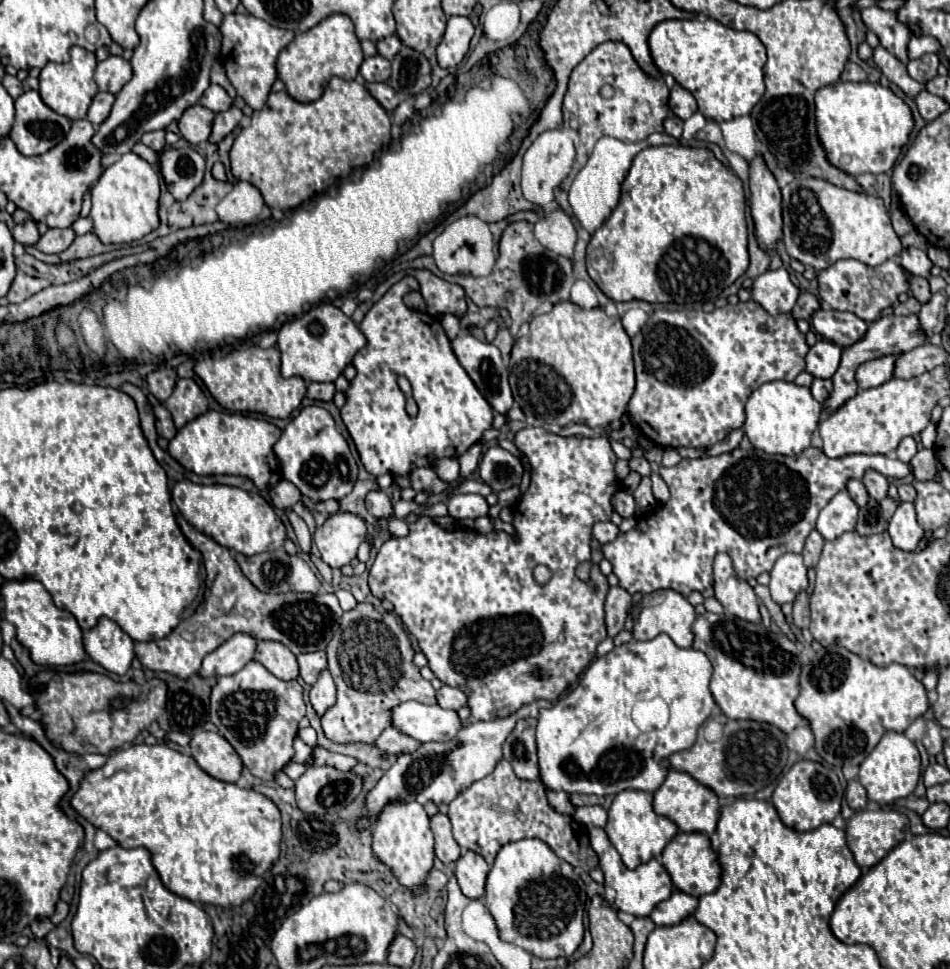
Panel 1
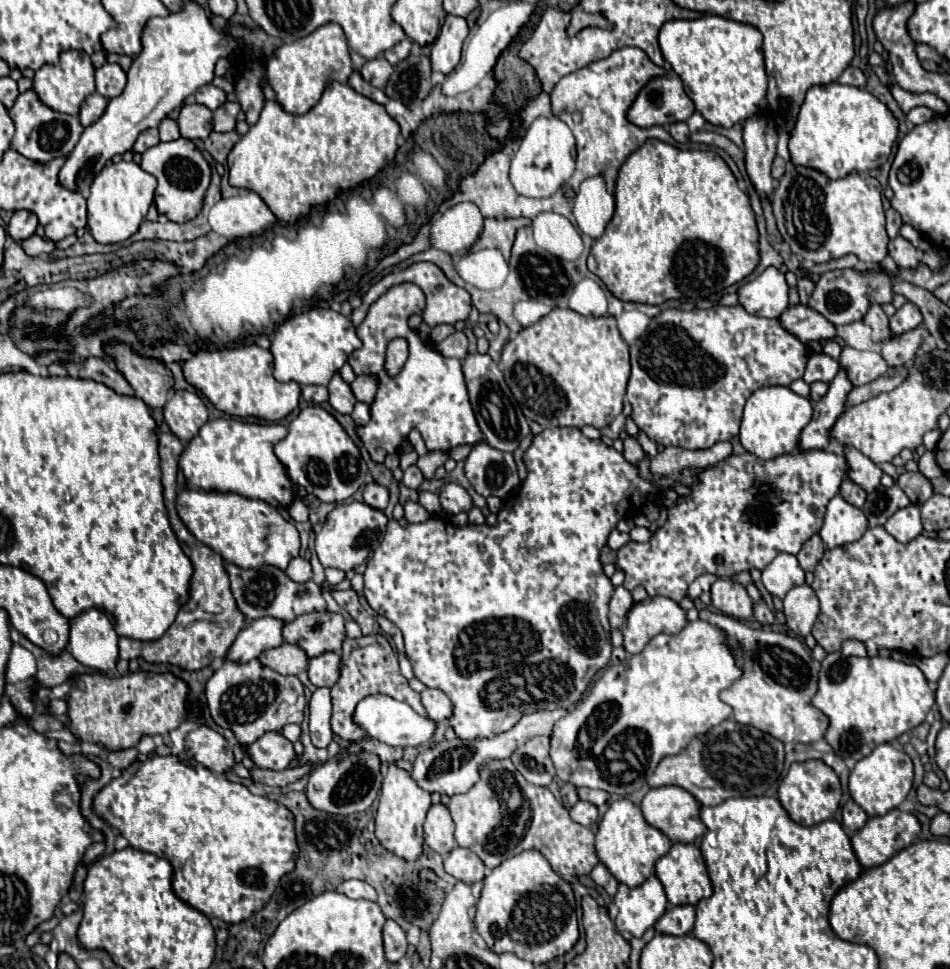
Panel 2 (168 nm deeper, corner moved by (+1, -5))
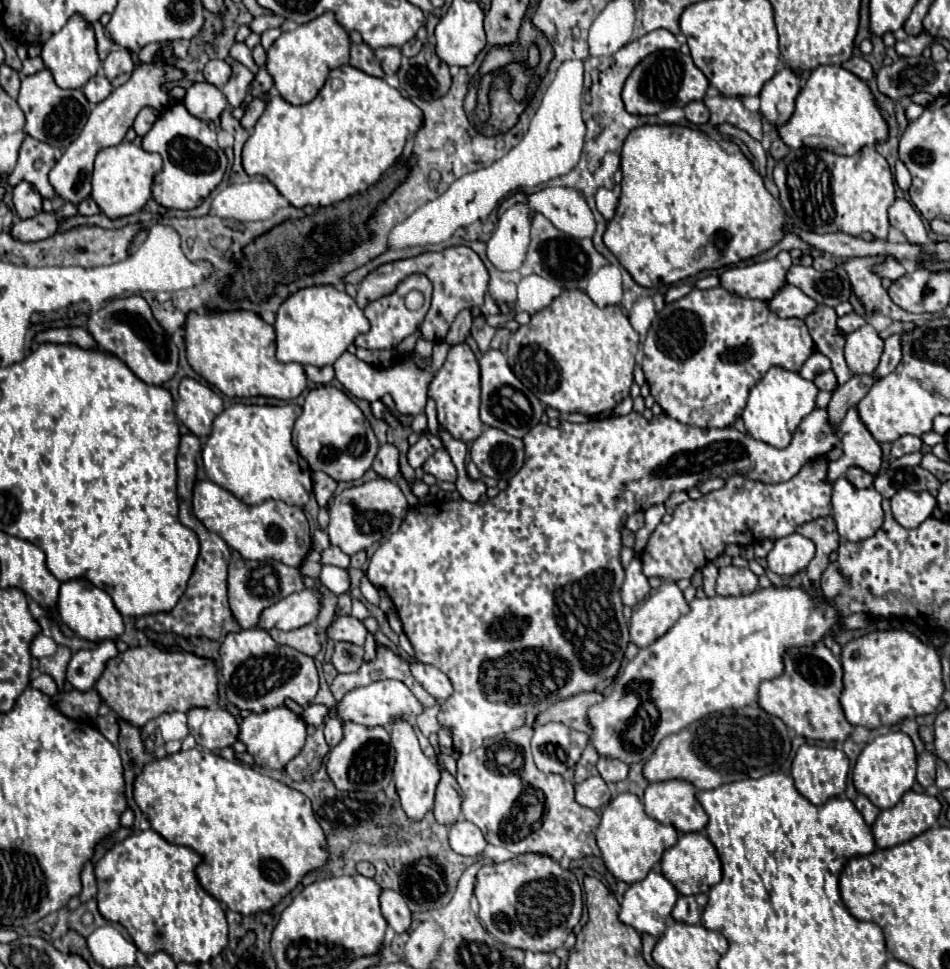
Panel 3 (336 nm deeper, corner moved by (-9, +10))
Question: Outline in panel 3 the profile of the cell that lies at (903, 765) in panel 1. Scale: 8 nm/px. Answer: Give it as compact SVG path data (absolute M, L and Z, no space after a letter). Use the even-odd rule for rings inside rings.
M902 731L880 733L872 743L862 749L852 769L852 781L856 791L866 795L876 807L888 809L896 805L916 781L916 751L912 739Z

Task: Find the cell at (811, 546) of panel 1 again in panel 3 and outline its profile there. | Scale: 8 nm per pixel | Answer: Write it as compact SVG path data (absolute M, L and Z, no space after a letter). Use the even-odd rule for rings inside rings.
M822 517L822 519L816 519L816 521L802 525L798 529L798 533L802 537L814 541L814 545L816 545L816 555L806 569L806 575L814 585L818 585L820 575L828 565L828 555L836 549L838 539L840 539L838 533L836 533L836 523L834 523L832 517Z

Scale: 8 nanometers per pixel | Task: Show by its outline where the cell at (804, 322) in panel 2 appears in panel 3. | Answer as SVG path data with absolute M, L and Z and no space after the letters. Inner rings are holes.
M786 285L774 299L768 301L768 305L780 317L798 317L798 319L806 319L818 307L818 303L812 297L804 295L794 285Z

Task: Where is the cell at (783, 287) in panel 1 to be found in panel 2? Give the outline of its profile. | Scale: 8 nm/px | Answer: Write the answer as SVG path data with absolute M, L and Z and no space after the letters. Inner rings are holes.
M766 268L758 278L746 282L738 288L738 302L746 312L778 318L784 308L788 308L788 284L778 268Z

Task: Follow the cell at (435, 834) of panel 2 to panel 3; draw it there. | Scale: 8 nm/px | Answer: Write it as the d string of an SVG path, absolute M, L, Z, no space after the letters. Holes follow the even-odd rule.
M442 771L442 779L436 789L434 819L440 825L454 825L462 819L462 791L448 771Z

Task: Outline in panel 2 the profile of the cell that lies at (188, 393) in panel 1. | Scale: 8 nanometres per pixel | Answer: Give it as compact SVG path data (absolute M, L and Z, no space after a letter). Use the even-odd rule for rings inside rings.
M178 390L164 406L164 420L172 434L182 442L190 442L202 424L208 422L208 410L198 394L188 390Z

